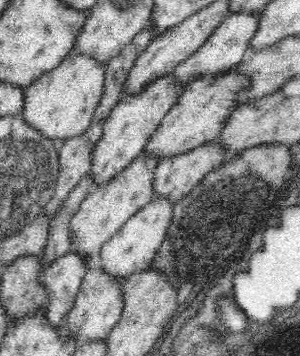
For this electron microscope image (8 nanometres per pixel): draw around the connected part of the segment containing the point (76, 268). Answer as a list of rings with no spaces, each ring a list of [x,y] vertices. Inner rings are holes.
[[[78,250],[77,253],[71,251],[56,258],[43,272],[41,281],[48,290],[44,305],[51,324],[60,326],[67,318],[82,286],[82,279],[93,265],[89,256]]]

